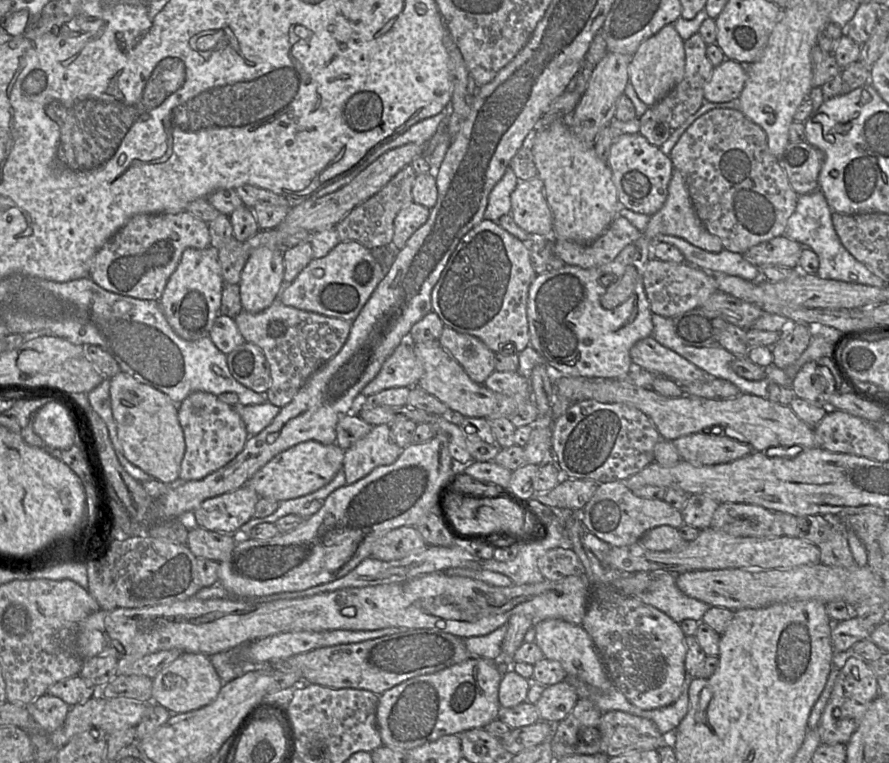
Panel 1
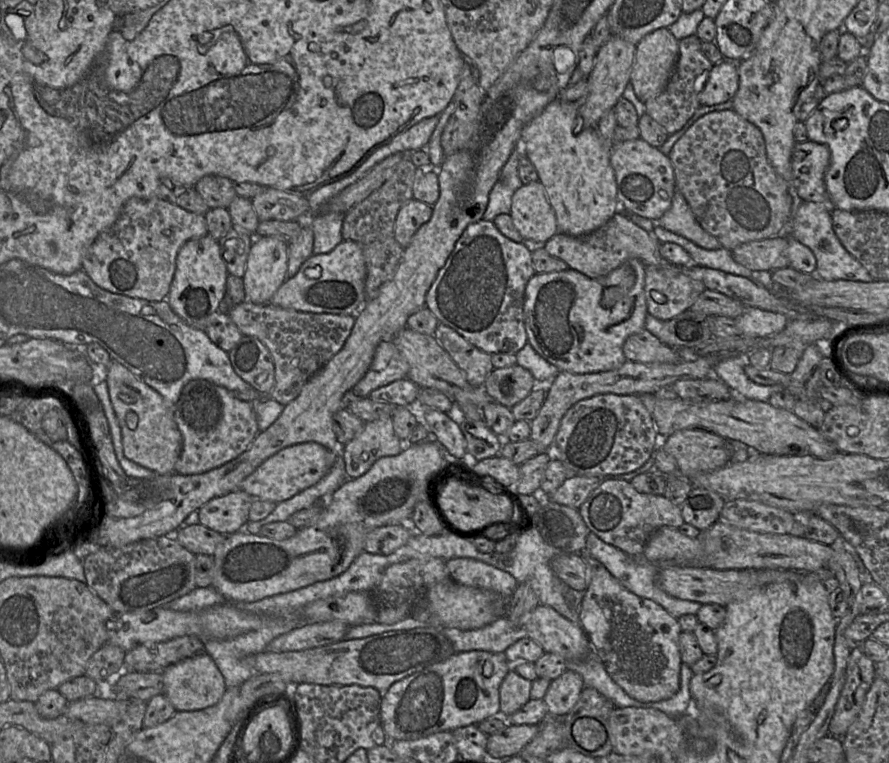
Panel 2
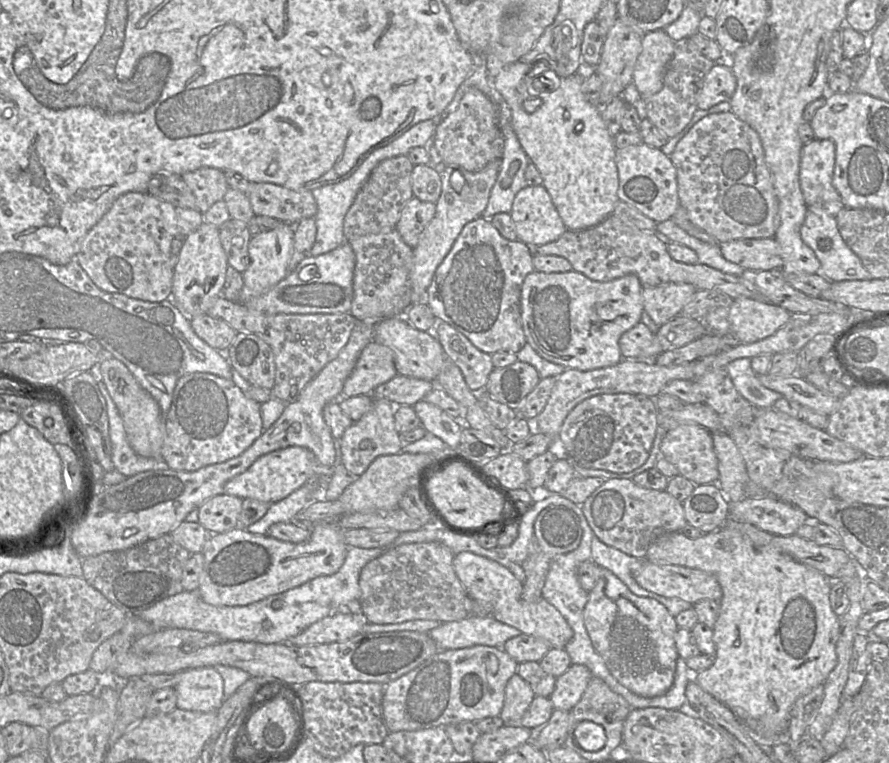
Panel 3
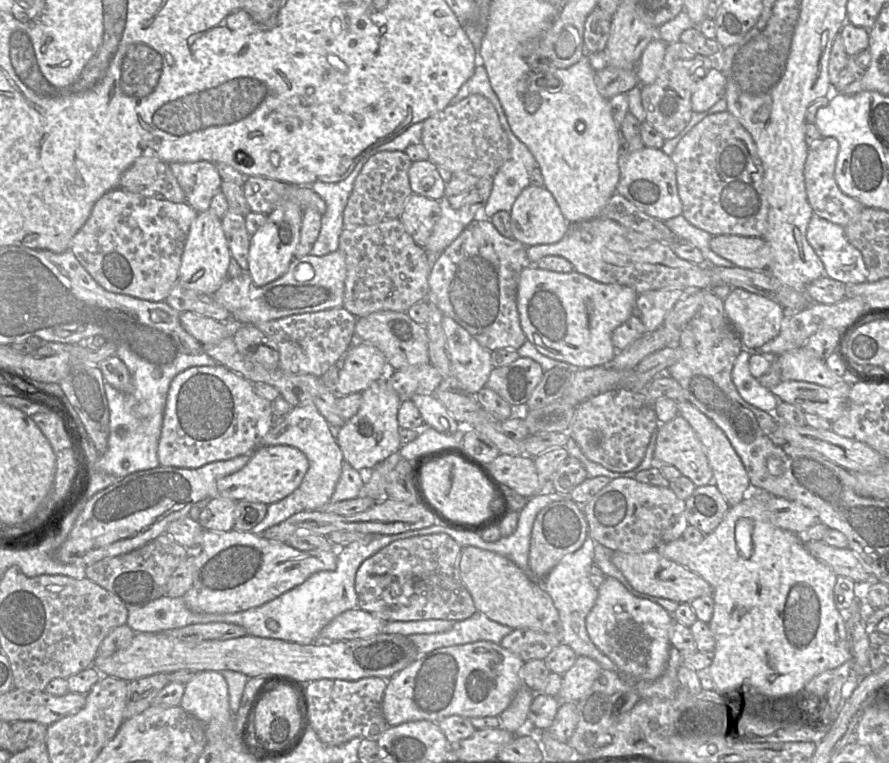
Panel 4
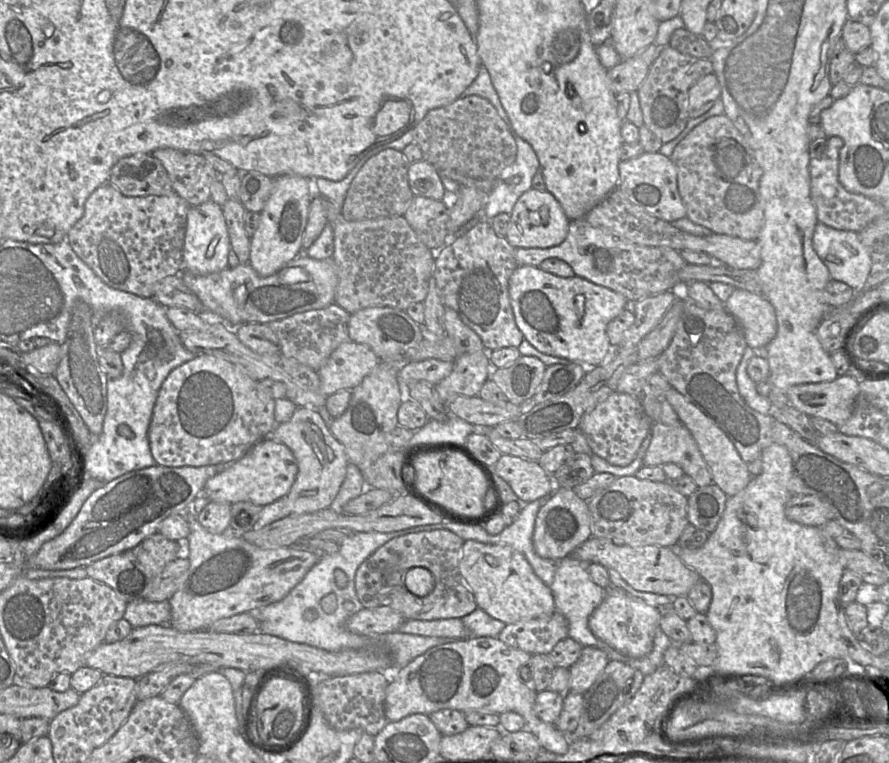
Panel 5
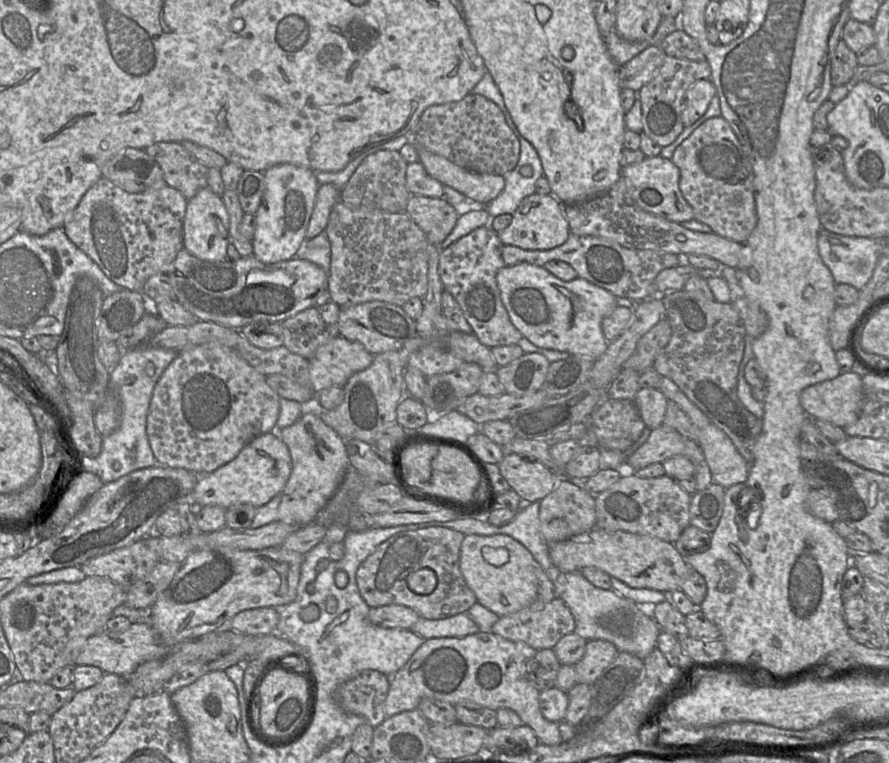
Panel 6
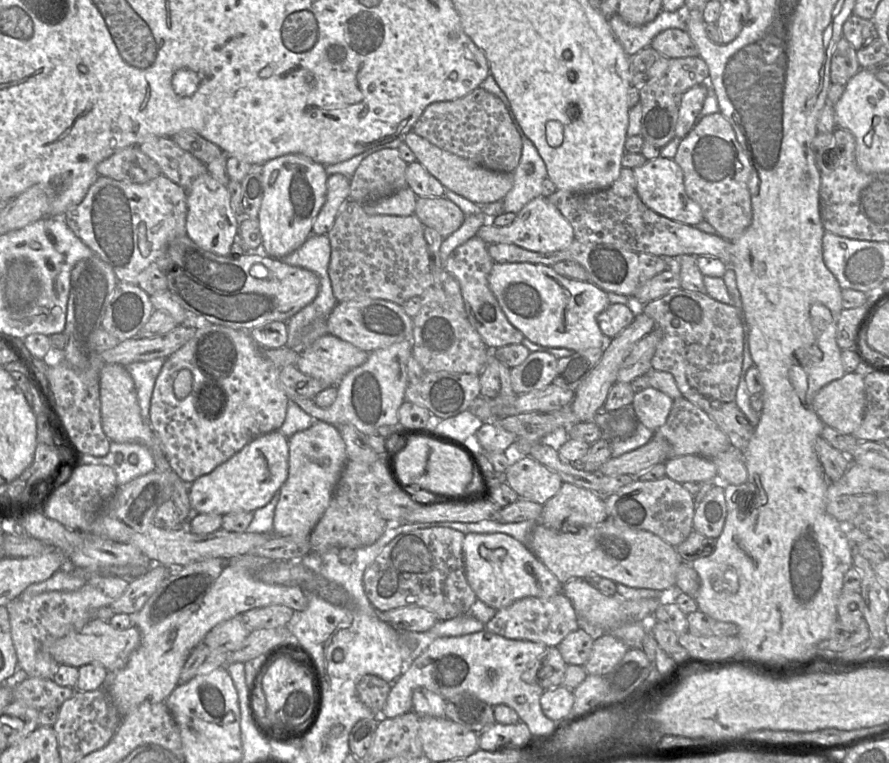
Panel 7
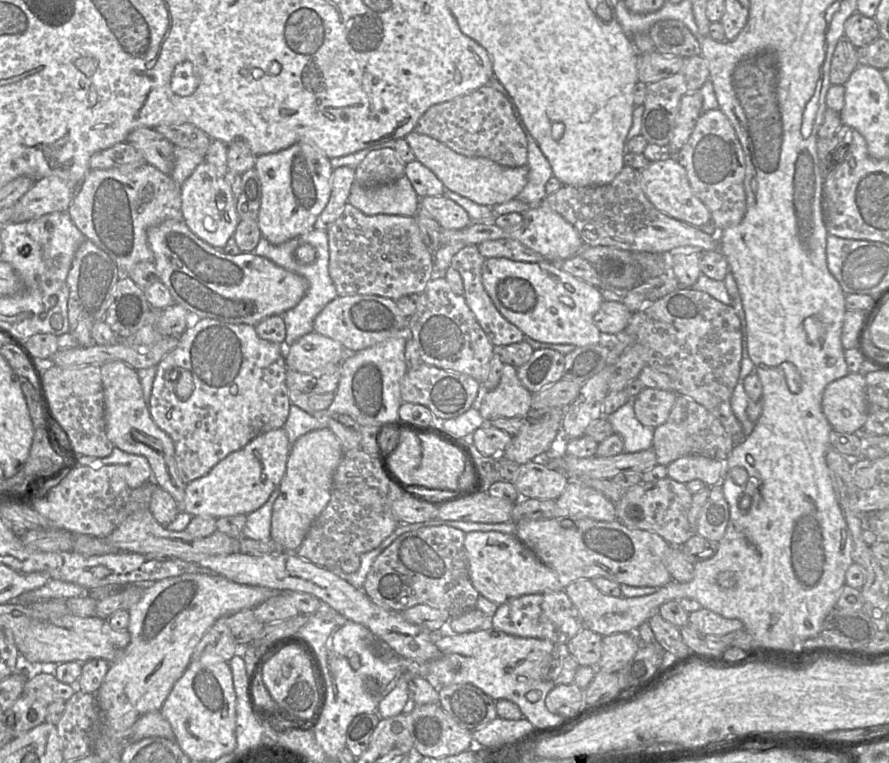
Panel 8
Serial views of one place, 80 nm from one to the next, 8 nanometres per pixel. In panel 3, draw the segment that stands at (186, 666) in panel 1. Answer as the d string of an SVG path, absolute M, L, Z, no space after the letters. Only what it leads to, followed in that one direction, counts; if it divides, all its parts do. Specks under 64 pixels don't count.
M201 667L178 673L178 683L174 687L177 694L177 708L196 712L217 712L225 700L224 681L215 667Z

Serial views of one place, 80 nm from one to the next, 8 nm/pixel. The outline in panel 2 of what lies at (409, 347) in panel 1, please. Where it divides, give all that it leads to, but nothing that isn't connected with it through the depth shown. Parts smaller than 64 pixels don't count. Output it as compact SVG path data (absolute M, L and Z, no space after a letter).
M383 340L376 347L368 371L353 387L352 395L368 397L373 390L406 378L408 372L409 365L392 340Z

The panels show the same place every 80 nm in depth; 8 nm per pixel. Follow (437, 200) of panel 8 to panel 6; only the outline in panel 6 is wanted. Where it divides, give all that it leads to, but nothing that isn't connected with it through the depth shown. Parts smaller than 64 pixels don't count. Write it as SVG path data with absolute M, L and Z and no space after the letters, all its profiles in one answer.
M411 195L405 212L421 228L428 242L437 247L454 229L459 217L443 197Z

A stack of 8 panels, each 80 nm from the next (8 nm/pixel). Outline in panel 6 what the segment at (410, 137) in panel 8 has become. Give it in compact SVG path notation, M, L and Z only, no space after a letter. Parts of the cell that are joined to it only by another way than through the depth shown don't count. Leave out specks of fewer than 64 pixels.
M416 145L416 149L418 161L432 178L460 192L471 203L488 204L505 187L502 175L473 172L421 146Z

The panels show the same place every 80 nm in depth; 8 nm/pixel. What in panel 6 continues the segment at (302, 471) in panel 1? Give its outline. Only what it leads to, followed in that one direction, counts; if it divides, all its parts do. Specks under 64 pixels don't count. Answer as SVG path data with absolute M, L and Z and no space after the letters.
M275 431L262 434L249 442L232 461L211 473L200 475L191 500L201 507L217 505L228 509L234 505L250 504L258 508L282 493L291 470L289 449L278 433Z

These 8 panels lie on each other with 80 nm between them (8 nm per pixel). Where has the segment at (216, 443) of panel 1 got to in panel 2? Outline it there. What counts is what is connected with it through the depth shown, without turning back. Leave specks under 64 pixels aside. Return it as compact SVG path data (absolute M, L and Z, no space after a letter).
M207 380L188 382L173 408L173 417L183 438L175 472L182 475L204 473L242 454L259 433L254 403L239 400L226 388Z

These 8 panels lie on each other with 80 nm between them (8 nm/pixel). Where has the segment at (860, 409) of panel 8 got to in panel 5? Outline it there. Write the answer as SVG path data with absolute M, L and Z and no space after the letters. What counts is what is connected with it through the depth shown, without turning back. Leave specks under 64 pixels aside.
M851 375L839 376L831 382L807 383L790 387L787 391L788 403L809 417L828 420L836 426L844 424L852 415L860 382Z

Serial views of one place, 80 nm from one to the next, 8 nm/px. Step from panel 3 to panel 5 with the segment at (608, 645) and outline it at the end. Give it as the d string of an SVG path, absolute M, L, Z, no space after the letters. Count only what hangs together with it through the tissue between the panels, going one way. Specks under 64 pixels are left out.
M611 584L605 590L605 598L588 619L589 629L594 636L617 651L633 658L645 657L652 651L663 610L652 607Z

